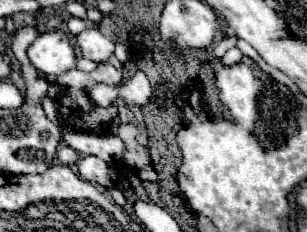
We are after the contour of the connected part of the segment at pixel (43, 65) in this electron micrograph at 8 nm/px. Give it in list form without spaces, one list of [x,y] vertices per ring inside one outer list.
[[[43,32],[27,50],[29,60],[43,74],[63,74],[75,68],[77,52],[69,32]]]

